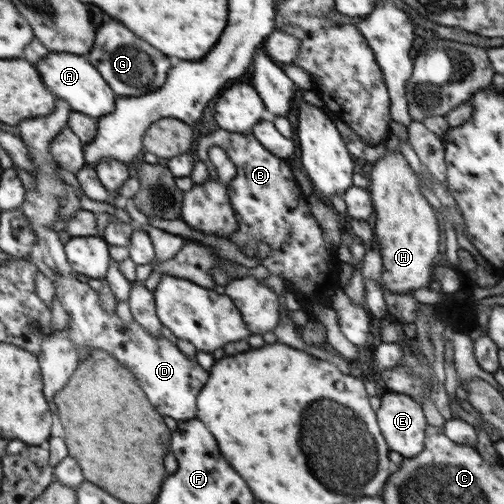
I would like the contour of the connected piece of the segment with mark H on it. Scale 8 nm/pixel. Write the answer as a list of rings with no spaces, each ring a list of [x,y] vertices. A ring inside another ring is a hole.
[[[400,149],[389,150],[373,163],[369,192],[374,217],[371,220],[376,248],[382,256],[380,285],[396,294],[412,294],[430,282],[434,258],[440,250],[440,228],[436,211],[420,191],[420,181]]]

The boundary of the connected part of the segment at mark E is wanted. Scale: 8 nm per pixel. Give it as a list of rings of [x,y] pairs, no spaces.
[[[394,392],[382,395],[377,421],[391,451],[412,458],[424,450],[429,424],[421,404],[411,396]]]

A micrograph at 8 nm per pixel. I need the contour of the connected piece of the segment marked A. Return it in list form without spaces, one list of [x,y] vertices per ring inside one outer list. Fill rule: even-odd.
[[[49,51],[34,65],[38,65],[39,73],[42,74],[43,81],[46,82],[50,92],[65,100],[72,110],[90,115],[93,119],[99,119],[115,109],[118,94],[86,56]]]

